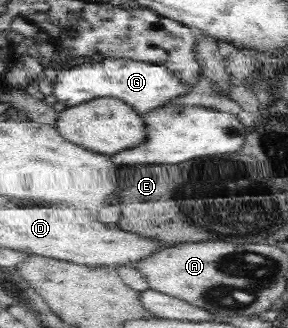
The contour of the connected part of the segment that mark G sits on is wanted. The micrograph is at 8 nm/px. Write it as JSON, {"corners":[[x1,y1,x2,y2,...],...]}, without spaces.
{"corners":[[104,58,94,63,82,63,78,67,55,64,56,77,52,94,56,102,66,108,83,104,96,98,112,97,121,100,141,116,151,109,170,106,170,100,177,96,184,96,193,89,188,83,183,83,173,71,167,67,151,65,150,62,136,62,127,58]]}

